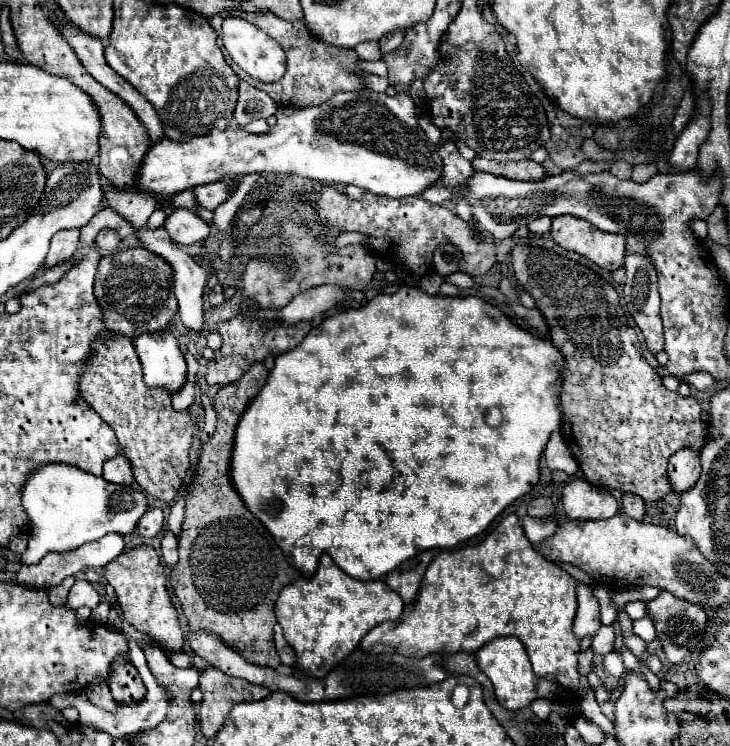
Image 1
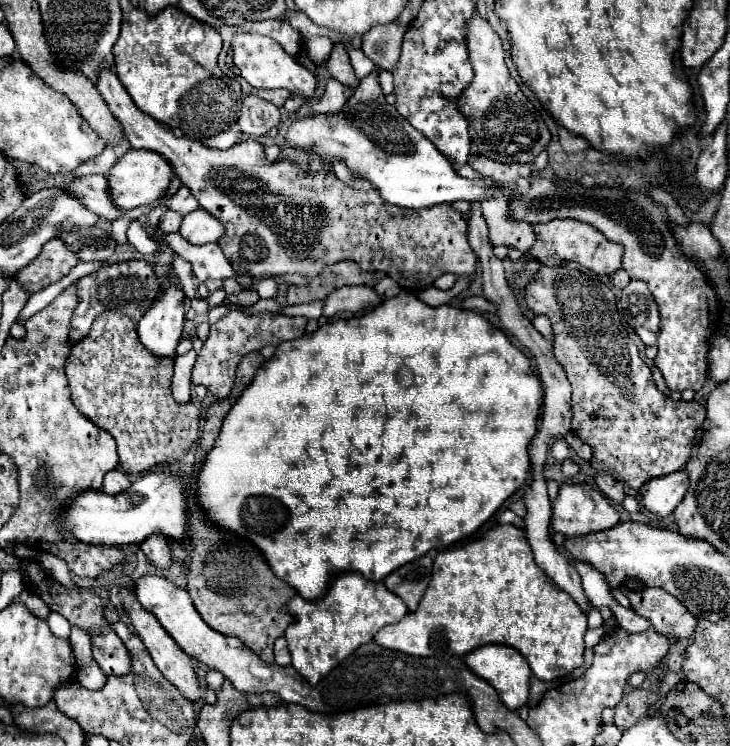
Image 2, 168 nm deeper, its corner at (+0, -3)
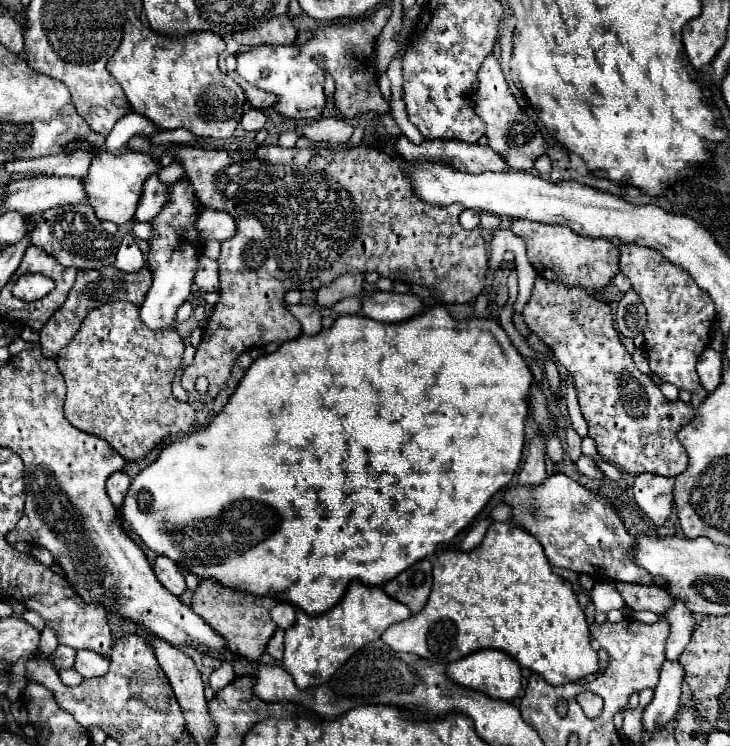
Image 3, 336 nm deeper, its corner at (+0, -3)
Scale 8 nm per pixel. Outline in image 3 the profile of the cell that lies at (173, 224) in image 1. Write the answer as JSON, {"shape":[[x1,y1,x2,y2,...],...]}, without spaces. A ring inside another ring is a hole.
{"shape":[[203,209,195,221,195,231,203,245,209,241,227,241,235,235,235,219,225,211]]}

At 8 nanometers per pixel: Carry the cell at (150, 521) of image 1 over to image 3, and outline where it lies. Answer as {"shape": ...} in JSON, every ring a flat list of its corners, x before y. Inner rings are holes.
{"shape":[[157,555,157,557,155,557,153,571,155,571,157,579,159,579,173,595,181,595,181,593,185,591,185,579,183,579,181,571,177,569,177,565,175,565,167,555]]}

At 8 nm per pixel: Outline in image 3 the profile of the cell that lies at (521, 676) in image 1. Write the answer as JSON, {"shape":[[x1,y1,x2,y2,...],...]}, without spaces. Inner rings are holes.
{"shape":[[499,649,475,651,475,653,455,661,455,663,451,663,447,667,447,675,451,677,451,681,455,679,455,683,459,683,459,685,471,687,475,691,483,691,489,697,503,699,503,701,513,701,521,691,521,667,519,667,519,663,511,655,507,655]]}

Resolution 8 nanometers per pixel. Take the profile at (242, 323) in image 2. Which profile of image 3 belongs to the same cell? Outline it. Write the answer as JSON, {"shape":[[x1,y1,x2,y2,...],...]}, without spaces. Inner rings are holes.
{"shape":[[147,135,131,137,127,147,131,151,157,155,169,151,183,167,185,179,191,183,201,207,227,211,237,221,237,235,221,243,221,255,217,259,221,299,203,329,203,339,197,347,193,363,183,371,181,385,185,391,193,391,195,379,203,375,209,381,207,393,217,397,231,377,235,359,243,351,267,343,281,345,299,337,301,323,283,305,283,295,289,289,317,291,335,277,357,271,377,271,381,277,389,277,391,281,431,287,441,303,469,303,477,299,483,289,483,277,489,261,487,245,479,229,467,231,461,227,459,215,463,205,429,207,421,203,411,193,411,185,403,175,401,165,369,145,337,149,337,159,335,155,319,155,315,149,283,149,277,145,259,145,257,149,245,151,217,151,179,143,163,147,155,145]]}

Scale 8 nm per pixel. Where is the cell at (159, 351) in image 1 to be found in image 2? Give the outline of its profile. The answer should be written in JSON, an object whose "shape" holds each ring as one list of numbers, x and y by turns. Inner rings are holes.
{"shape":[[169,283,151,303,151,309,137,323,137,333,141,343,155,355,175,357,175,347,183,333,185,321,185,293]]}

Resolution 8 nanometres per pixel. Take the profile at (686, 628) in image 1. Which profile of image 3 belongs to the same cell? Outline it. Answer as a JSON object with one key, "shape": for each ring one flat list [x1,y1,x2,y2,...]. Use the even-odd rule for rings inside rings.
{"shape":[[617,583,617,591,621,593,625,605,633,611,653,611,659,617,665,617,665,611,671,609,675,599,659,585,633,585,633,583]]}

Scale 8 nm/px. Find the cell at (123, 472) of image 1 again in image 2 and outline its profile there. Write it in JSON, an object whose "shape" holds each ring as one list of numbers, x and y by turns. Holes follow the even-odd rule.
{"shape":[[109,471,107,475,105,475,105,483,103,483,103,491,107,493,107,495,119,495,119,493,123,493,127,487,131,485,131,481,129,481,129,477,123,473,123,471]]}

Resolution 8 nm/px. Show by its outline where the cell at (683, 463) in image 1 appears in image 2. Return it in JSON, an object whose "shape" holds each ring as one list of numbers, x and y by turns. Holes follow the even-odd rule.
{"shape":[[681,469,679,473,645,481,645,485,641,485,639,489,639,495,643,509,659,517,667,517,681,503,685,491,687,491,687,473,685,469]]}

